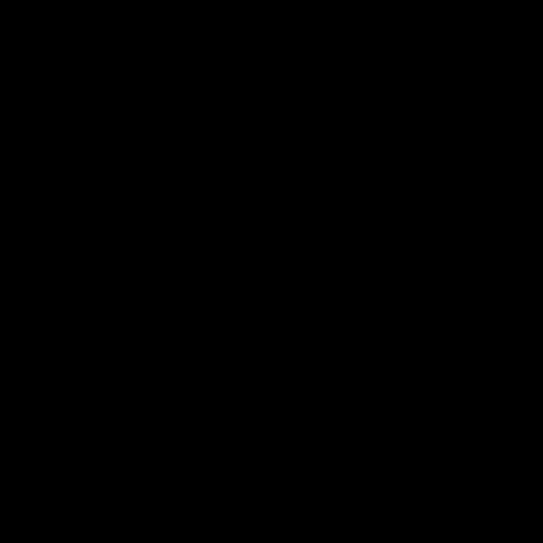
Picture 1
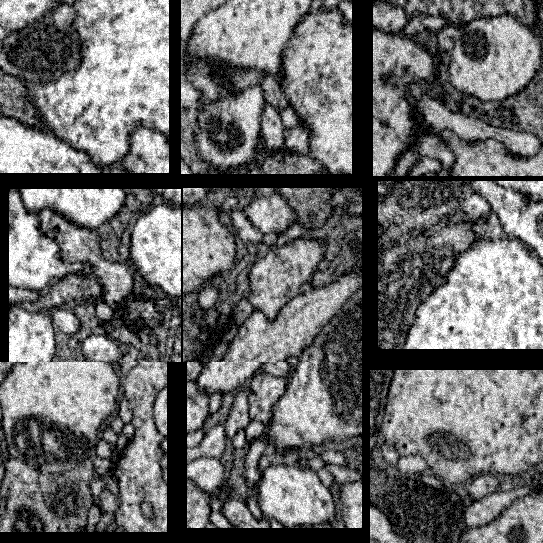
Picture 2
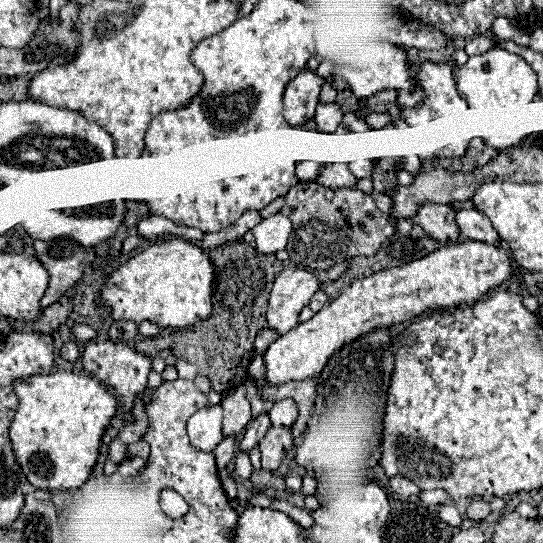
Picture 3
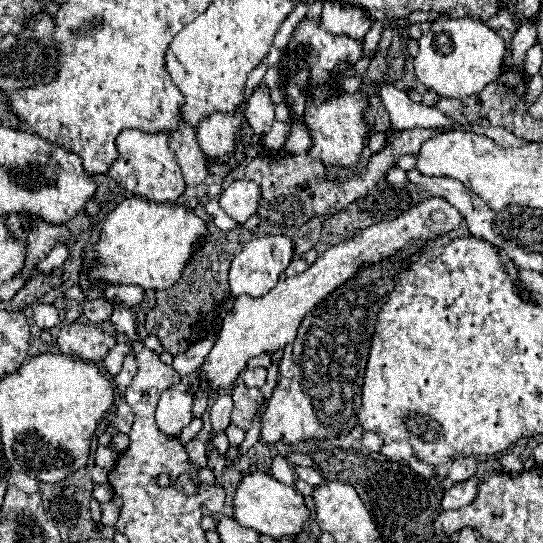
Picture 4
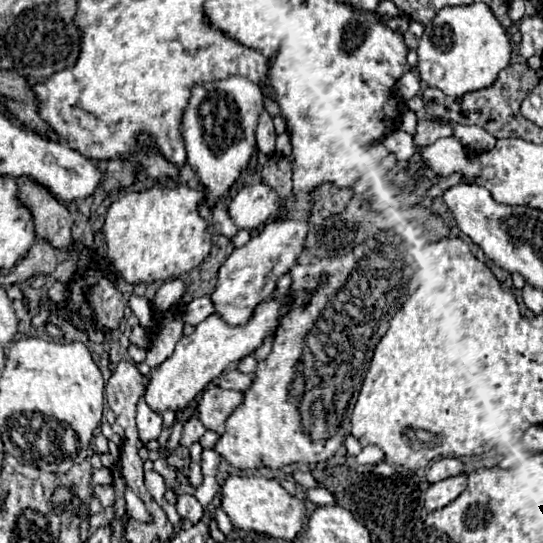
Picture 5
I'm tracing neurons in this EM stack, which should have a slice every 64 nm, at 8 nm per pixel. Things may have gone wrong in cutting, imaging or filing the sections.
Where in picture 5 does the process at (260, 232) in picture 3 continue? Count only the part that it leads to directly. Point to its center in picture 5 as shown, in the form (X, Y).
(252, 206)

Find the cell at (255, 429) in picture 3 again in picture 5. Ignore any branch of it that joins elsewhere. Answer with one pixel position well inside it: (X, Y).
(192, 432)

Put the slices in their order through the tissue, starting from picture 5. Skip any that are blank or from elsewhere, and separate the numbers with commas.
5, 2, 4, 3

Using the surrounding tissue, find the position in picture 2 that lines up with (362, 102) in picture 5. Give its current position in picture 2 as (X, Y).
(400, 116)

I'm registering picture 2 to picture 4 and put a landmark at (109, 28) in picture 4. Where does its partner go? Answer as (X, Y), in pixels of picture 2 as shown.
(119, 20)

